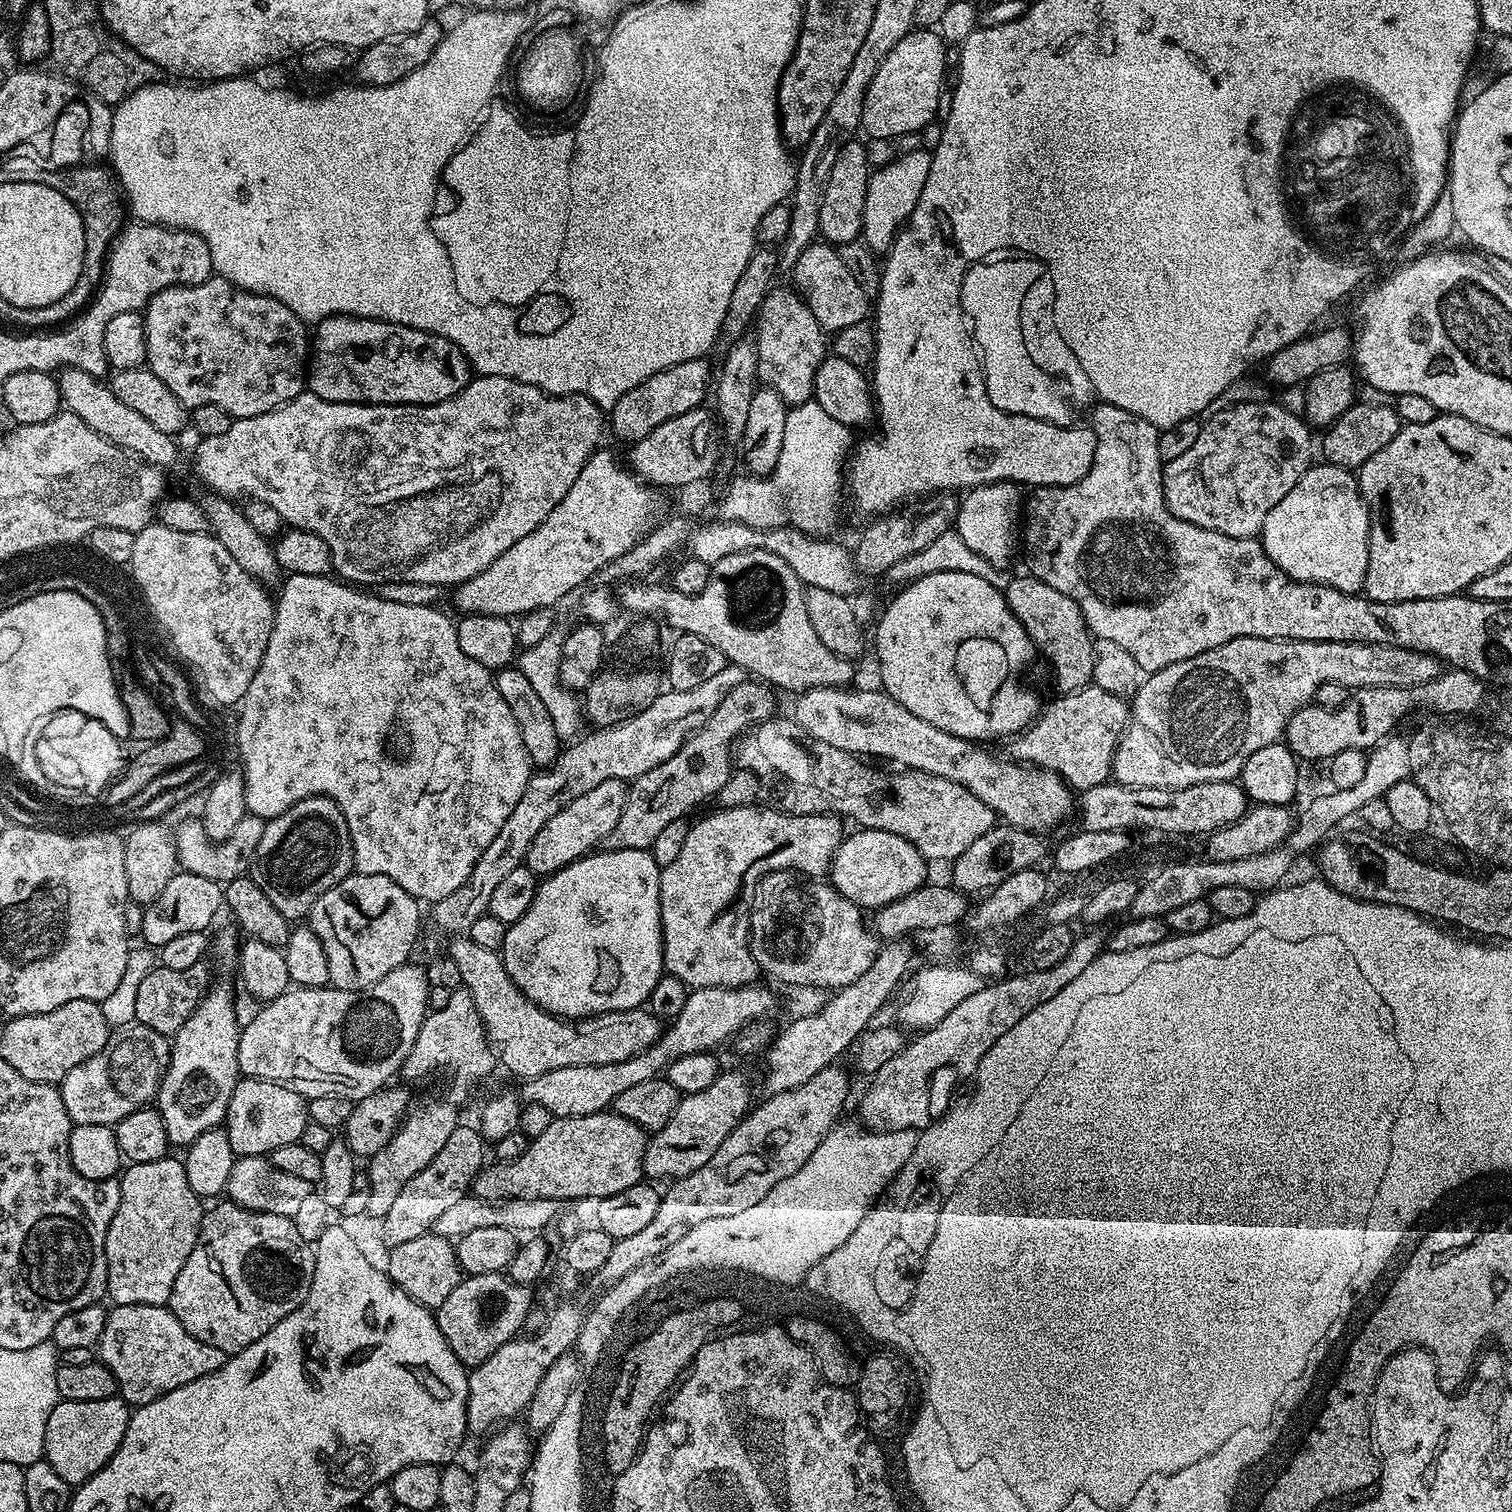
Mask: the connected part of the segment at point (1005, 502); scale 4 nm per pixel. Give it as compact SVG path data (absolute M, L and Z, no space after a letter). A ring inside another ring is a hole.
M1012 480L969 488L959 497L954 530L962 538L962 542L966 542L966 546L970 546L974 554L986 558L986 562L1004 566L1011 558L1012 551L1015 548L1017 551L1018 529L1021 524L1022 488Z

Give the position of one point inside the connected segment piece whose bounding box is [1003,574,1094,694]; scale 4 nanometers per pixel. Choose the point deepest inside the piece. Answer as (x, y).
(1056, 625)

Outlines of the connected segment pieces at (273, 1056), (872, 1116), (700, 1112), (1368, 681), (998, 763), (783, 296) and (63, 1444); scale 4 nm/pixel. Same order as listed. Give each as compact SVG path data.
M415 962L399 964L386 978L374 982L361 992L325 986L322 988L289 987L278 998L267 1001L264 1008L252 1021L240 1029L238 1042L238 1066L244 1078L273 1080L276 1084L287 1084L299 1096L308 1100L322 1098L322 1094L338 1094L353 1102L374 1094L389 1083L392 1075L399 1073L404 1059L418 1038L418 1030L428 1015L428 989L430 976Z
M1050 967L1042 971L1033 968L1027 971L1014 976L1009 975L1004 979L981 986L977 994L966 998L950 1014L946 1014L946 1018L942 1022L938 1023L934 1028L930 1028L913 1037L900 1053L886 1062L867 1081L869 1082L868 1093L860 1100L859 1123L870 1132L893 1132L894 1130L906 1130L907 1128L913 1130L923 1129L930 1120L928 1108L934 1104L933 1098L928 1097L928 1084L938 1083L942 1076L952 1080L973 1077L981 1058L985 1056L987 1050L990 1050L990 1046L998 1038L1006 1034L1010 1027L1017 1025L1035 1007L1054 998L1058 986L1054 985L1054 983L1052 984L1052 978L1057 975L1058 970Z
M721 1071L719 1076L706 1086L706 1090L698 1090L698 1094L690 1094L681 1099L674 1110L670 1122L657 1132L651 1133L644 1151L644 1174L649 1181L664 1180L671 1182L686 1174L694 1174L698 1166L706 1166L710 1158L714 1158L714 1150L718 1150L725 1138L748 1115L753 1105L752 1088L748 1080L740 1072Z
M1253 636L1234 638L1222 646L1214 646L1214 650L1206 650L1206 654L1186 658L1186 662L1174 662L1174 666L1166 666L1162 670L1145 675L1141 679L1140 687L1136 689L1135 696L1131 697L1128 724L1120 735L1120 741L1112 759L1112 776L1115 783L1124 784L1127 788L1185 788L1191 784L1201 784L1202 782L1235 781L1240 775L1242 766L1246 766L1246 758L1250 758L1250 754L1254 754L1254 750L1262 750L1262 746L1277 743L1284 735L1284 728L1288 724L1288 719L1298 709L1315 701L1318 686L1322 686L1326 682L1338 682L1338 686L1346 686L1350 690L1373 688L1374 686L1413 688L1438 678L1441 671L1441 661L1437 660L1435 656L1418 650L1406 650L1398 646L1318 642L1317 640L1271 640L1270 638L1254 638Z
M851 687L846 688L811 688L808 692L799 693L795 697L796 700L796 713L794 713L794 719L796 725L806 734L810 734L810 738L815 740L821 740L826 742L830 746L838 746L838 750L846 750L851 752L854 756L861 758L869 758L868 756L881 756L884 760L893 760L893 765L899 766L904 770L911 770L913 772L925 772L926 774L934 774L935 776L941 776L942 778L950 778L950 782L958 782L958 786L966 786L966 790L970 790L970 794L974 794L977 798L982 798L982 802L986 802L986 806L990 806L990 810L996 813L997 817L1003 823L1010 825L1012 828L1021 828L1027 832L1034 832L1037 834L1045 834L1044 832L1052 832L1068 815L1073 815L1074 812L1074 792L1065 784L1064 779L1058 774L1048 772L1044 768L1038 768L1035 766L1029 766L1027 764L1021 764L1011 758L1005 758L1003 760L1000 756L995 756L992 752L987 752L987 747L979 746L970 740L963 740L958 738L954 734L946 734L946 730L938 730L938 726L930 726L930 722L922 722L922 718L914 718L914 714L910 714L910 710L906 710L906 706L902 706L898 702L894 702L894 698L890 698L887 692L883 690L877 690L877 692L852 692Z
M773 287L762 302L762 306L756 311L754 317L754 332L756 328L754 339L758 354L756 374L761 385L776 391L785 404L795 406L813 399L814 374L818 374L818 366L824 361L826 355L826 333L814 318L812 311L808 309L808 303L800 297L800 293L791 287L788 288Z
M119 1395L102 1402L60 1400L50 1414L50 1422L46 1422L43 1459L54 1466L58 1478L65 1480L69 1486L84 1484L91 1476L98 1474L98 1470L114 1458L118 1446L122 1446L129 1415L129 1405Z

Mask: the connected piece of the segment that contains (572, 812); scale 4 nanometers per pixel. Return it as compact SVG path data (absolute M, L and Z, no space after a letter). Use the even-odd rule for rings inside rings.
M622 780L602 782L602 786L594 786L587 794L581 794L574 798L530 842L530 850L526 857L526 866L537 878L553 876L558 870L562 870L570 862L581 860L589 855L597 846L603 845L605 838L614 830L618 818L622 818L622 806L626 806L629 785Z

